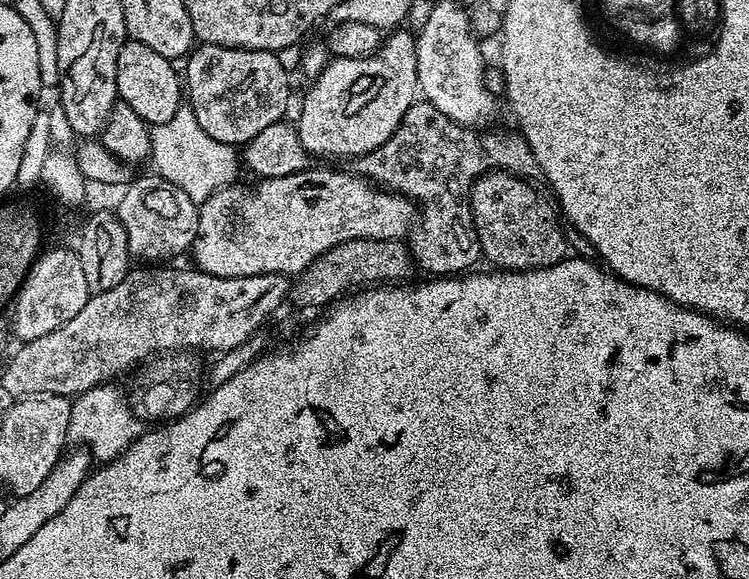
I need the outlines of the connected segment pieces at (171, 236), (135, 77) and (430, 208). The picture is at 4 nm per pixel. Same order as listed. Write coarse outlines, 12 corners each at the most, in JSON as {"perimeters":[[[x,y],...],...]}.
{"perimeters":[[[131,181],[114,211],[133,258],[156,264],[184,255],[199,205],[167,185],[169,216],[147,200],[156,184]],[[131,38],[118,50],[117,97],[150,126],[182,105],[173,61]],[[414,102],[355,175],[418,205],[406,237],[443,278],[481,259],[468,193],[531,177],[524,137]]]}

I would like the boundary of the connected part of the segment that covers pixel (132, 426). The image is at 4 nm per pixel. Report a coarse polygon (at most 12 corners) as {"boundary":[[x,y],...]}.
{"boundary":[[111,383],[72,400],[68,439],[117,460],[142,421]]}

